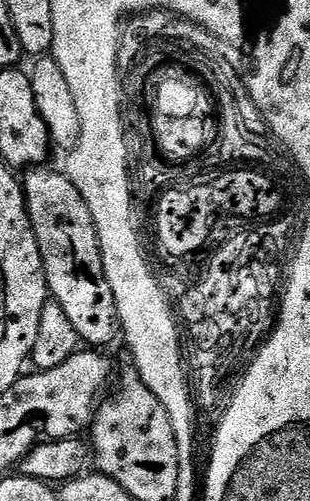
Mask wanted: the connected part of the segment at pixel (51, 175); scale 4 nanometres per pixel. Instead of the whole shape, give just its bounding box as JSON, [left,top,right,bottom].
[25,166,120,346]

